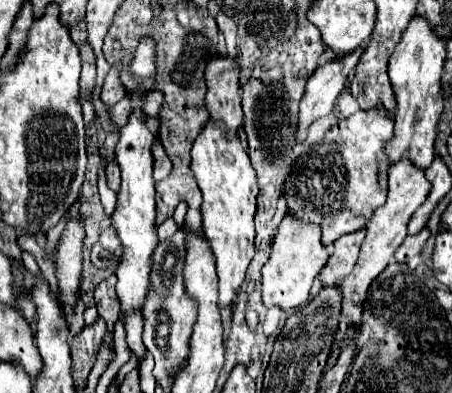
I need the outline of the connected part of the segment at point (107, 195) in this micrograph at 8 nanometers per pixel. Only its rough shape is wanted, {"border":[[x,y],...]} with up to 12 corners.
{"border":[[99,163],[99,195],[107,215],[115,209],[117,193],[107,187],[105,163]]}

